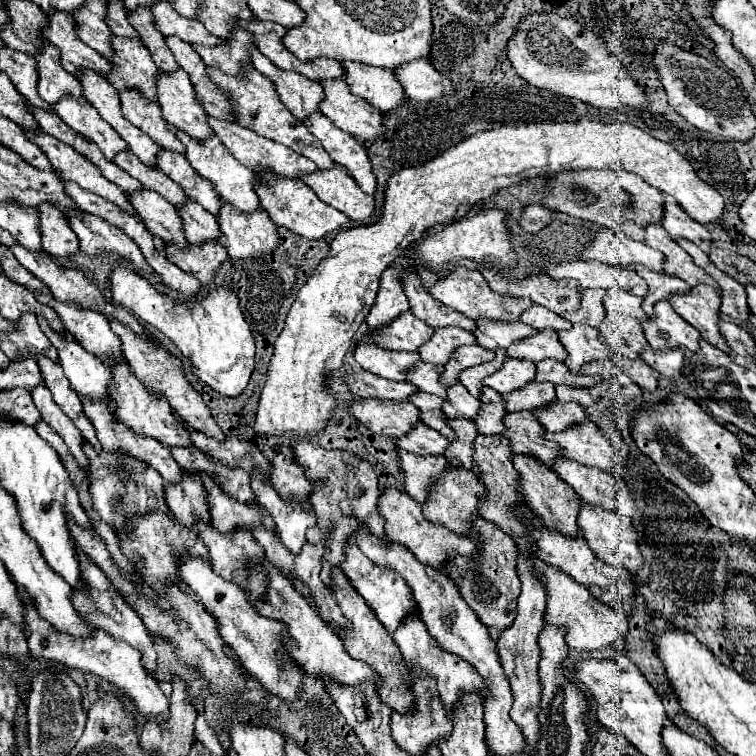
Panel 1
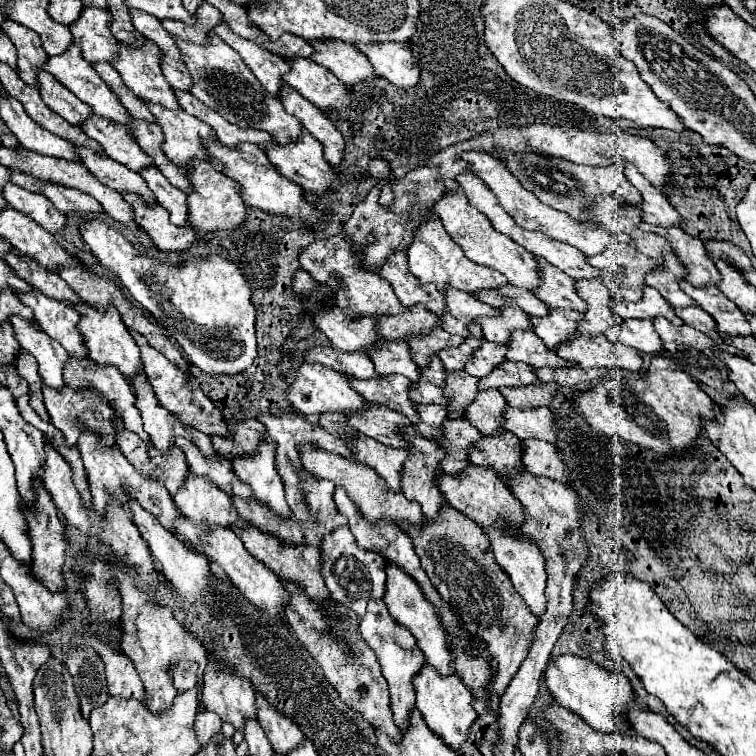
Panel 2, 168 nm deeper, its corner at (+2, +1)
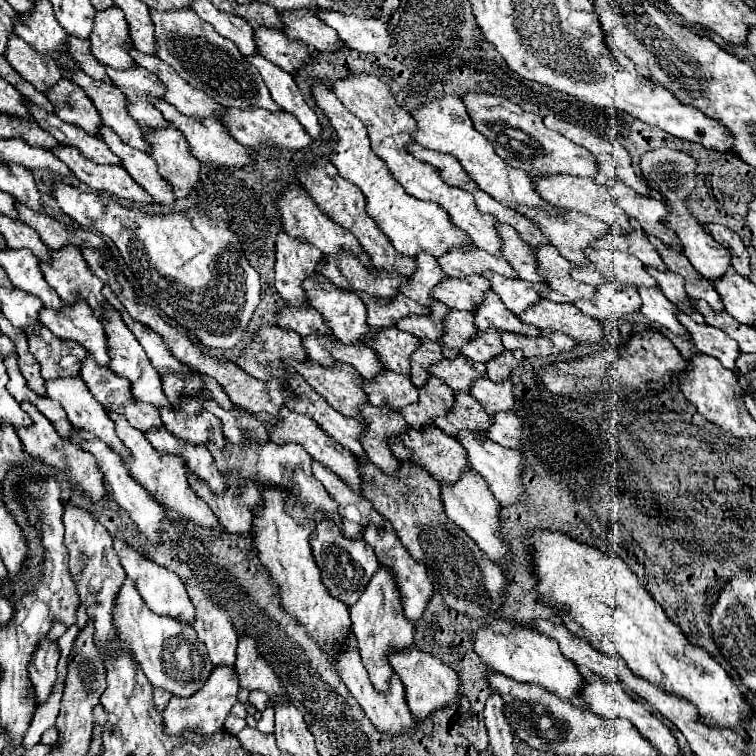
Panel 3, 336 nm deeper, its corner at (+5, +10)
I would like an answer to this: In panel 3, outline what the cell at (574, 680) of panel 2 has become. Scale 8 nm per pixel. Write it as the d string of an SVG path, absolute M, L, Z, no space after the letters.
M496 620L474 636L474 650L478 650L478 656L482 658L482 662L486 662L488 666L492 666L496 672L504 676L510 676L512 680L544 686L548 692L556 694L558 698L570 704L582 702L580 692L586 682L578 672L578 668L572 664L572 660L568 660L560 652L556 640L544 634L538 634L528 626Z

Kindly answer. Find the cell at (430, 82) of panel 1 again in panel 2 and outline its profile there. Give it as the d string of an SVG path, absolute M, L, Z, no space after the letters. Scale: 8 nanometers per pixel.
M385 41L373 45L357 45L357 49L369 59L379 77L389 79L397 87L413 87L419 81L419 67L405 43Z

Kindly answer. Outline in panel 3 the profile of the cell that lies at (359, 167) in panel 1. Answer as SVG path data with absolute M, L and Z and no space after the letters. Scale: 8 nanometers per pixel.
M250 56L248 58L256 68L258 72L262 74L274 102L294 114L298 118L298 122L306 128L306 132L314 138L314 140L320 140L322 138L322 126L320 126L320 120L316 116L316 112L306 104L298 84L294 82L294 78L288 74L288 72L282 72L282 68L278 68L276 64L270 64L270 60L262 58L262 56Z

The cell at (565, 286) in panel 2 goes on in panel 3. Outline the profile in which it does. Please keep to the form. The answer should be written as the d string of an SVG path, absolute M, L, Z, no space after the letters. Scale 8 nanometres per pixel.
M498 224L498 230L502 232L502 254L510 262L510 266L518 272L522 280L528 282L546 282L538 272L538 258L534 254L534 248L524 242L518 232L508 224Z

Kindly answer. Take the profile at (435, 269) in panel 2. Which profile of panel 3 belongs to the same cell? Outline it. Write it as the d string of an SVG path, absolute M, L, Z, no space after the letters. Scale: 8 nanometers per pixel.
M316 84L312 88L312 94L316 98L316 104L324 110L324 114L330 118L330 124L338 132L338 144L330 158L332 164L338 168L342 178L346 178L348 182L356 184L362 190L368 202L366 210L380 224L382 232L390 238L396 252L400 252L402 256L410 256L410 258L422 252L432 254L434 258L440 258L446 252L456 250L456 248L474 248L466 232L450 224L450 218L446 216L444 208L440 208L434 202L422 202L406 194L402 184L398 184L394 176L390 174L390 168L380 160L380 156L372 152L370 138L368 138L364 124L342 106L342 102L334 96L328 84Z

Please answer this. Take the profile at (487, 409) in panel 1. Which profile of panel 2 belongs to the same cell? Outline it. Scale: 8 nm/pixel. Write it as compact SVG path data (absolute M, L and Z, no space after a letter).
M445 369L445 397L447 397L449 417L463 419L463 409L477 395L477 383L479 383L479 379L471 377L465 371L449 373L449 369Z

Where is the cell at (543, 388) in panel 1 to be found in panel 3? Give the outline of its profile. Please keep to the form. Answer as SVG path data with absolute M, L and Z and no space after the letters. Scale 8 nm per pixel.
M480 332L478 340L472 340L470 346L462 348L462 354L474 362L488 364L488 360L500 356L504 350L498 332Z

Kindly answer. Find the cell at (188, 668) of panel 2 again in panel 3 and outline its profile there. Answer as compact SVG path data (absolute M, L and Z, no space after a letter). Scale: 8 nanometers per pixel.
M128 578L118 592L118 608L114 610L114 618L118 630L122 632L122 640L126 640L128 648L134 654L134 660L142 666L152 686L164 688L172 696L192 696L198 688L202 688L214 666L210 664L210 658L206 656L206 646L198 640L194 628L150 612L146 604L142 604L134 582Z

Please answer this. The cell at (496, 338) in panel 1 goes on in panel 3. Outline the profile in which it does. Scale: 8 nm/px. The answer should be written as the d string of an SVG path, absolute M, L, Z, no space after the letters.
M416 256L416 264L418 264L418 272L406 282L406 288L402 288L402 294L416 300L418 304L430 308L434 298L432 298L432 290L444 282L448 276L446 272L440 268L440 264L436 262L434 256Z

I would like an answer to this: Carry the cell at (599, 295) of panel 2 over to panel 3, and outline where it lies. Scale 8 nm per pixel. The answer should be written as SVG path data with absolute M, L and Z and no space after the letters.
M554 246L534 248L534 252L540 260L542 276L546 278L546 282L550 286L548 300L562 302L562 304L564 302L574 304L576 300L592 300L594 298L596 288L588 286L588 284L582 284L582 282L572 278L572 270L576 268L576 264L562 258L558 248L554 248Z

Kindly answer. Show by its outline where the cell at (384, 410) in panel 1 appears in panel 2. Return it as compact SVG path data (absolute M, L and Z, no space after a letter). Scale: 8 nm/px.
M301 363L297 367L295 379L293 379L289 391L285 393L285 397L287 397L289 405L293 405L303 415L319 415L323 411L347 413L347 411L359 411L365 407L363 397L351 389L349 381L341 373L327 369L323 365L317 365L317 363Z

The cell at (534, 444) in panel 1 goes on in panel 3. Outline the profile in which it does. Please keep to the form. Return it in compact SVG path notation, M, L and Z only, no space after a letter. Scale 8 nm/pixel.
M458 356L456 360L442 360L432 364L430 374L440 378L454 392L470 392L474 378L486 376L486 366L474 364L472 360L466 360L466 356Z

